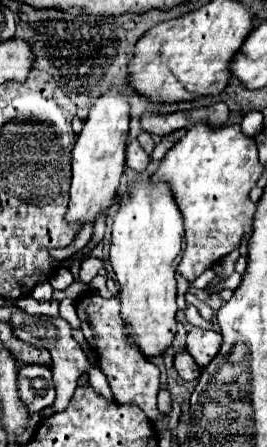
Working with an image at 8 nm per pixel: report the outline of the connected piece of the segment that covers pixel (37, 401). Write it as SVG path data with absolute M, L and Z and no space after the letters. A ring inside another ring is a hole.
M25 366L17 374L17 390L29 412L41 412L55 400L53 376L49 368Z

